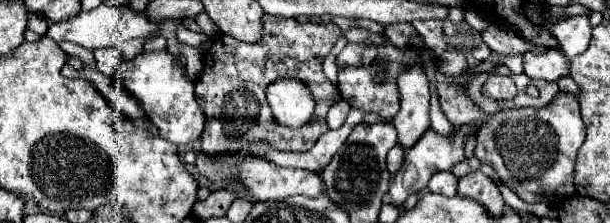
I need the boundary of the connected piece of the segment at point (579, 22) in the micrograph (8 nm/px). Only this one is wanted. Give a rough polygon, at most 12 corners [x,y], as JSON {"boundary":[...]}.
{"boundary":[[589,17],[555,23],[561,51],[581,55],[591,39]]}

